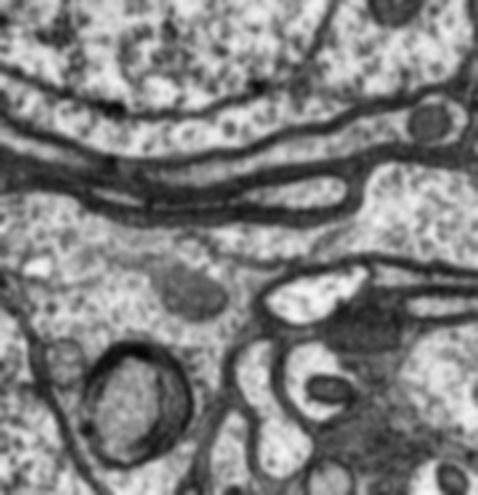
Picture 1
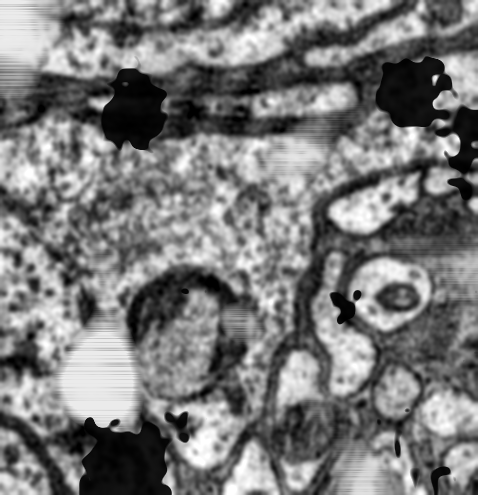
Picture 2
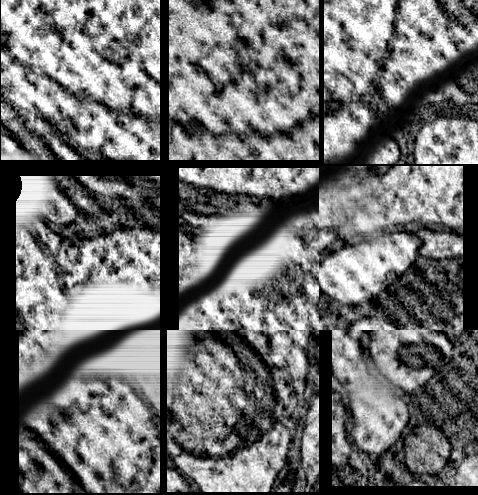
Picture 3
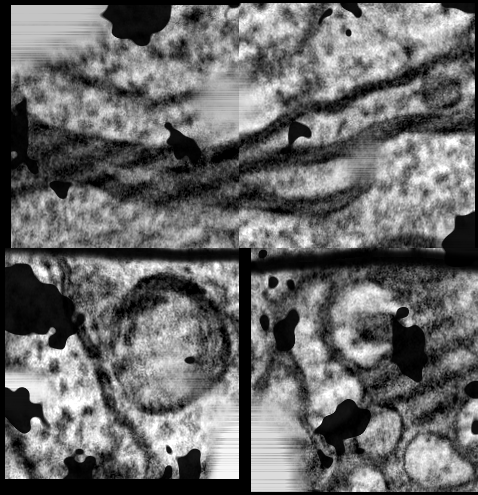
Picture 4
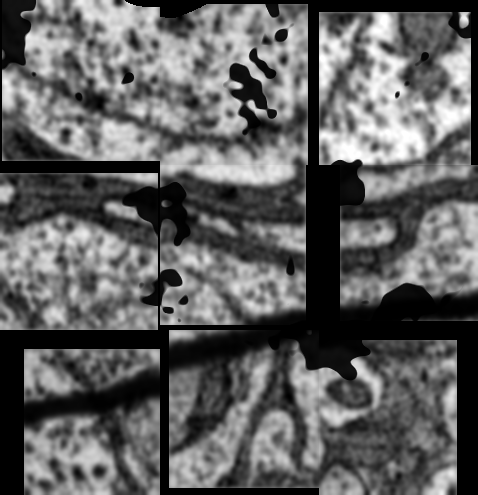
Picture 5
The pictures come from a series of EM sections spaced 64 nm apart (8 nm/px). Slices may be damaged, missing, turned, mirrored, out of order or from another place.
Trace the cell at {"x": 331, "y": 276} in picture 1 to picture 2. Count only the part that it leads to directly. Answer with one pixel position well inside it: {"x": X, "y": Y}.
{"x": 362, "y": 212}

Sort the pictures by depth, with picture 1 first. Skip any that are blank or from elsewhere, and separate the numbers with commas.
1, 3, 4, 5, 2

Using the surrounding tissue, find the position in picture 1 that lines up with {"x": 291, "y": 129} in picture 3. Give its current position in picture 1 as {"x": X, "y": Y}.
{"x": 205, "y": 110}

